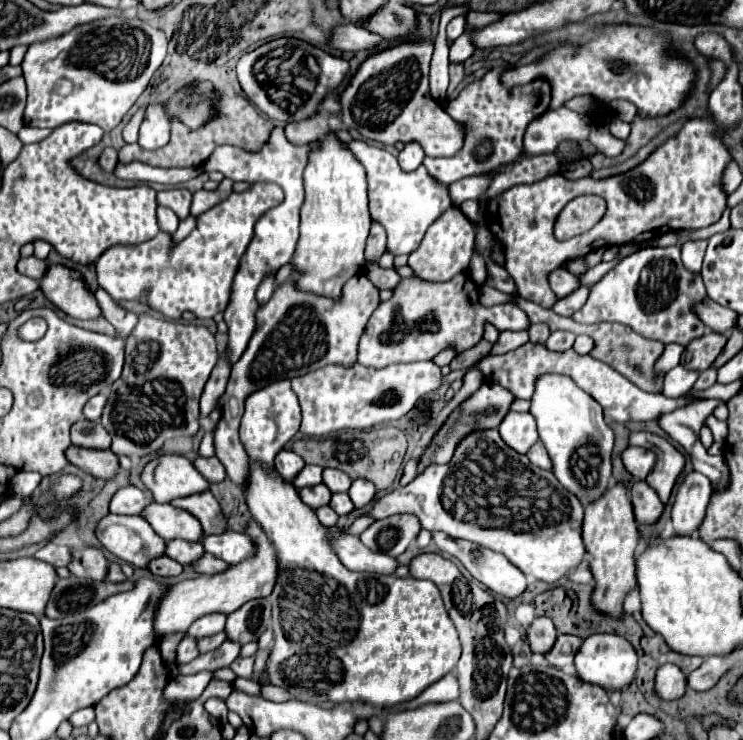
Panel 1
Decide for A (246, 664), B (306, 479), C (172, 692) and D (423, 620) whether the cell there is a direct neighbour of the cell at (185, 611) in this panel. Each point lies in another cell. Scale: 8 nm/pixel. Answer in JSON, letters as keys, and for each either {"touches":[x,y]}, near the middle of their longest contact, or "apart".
{"A":"apart","B":"apart","C":"apart","D":{"touches":[274,549]}}

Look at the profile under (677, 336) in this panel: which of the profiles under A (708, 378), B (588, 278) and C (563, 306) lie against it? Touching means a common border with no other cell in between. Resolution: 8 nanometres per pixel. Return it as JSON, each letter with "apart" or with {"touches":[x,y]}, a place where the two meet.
{"A":"apart","B":{"touches":[606,272]},"C":{"touches":[584,302]}}

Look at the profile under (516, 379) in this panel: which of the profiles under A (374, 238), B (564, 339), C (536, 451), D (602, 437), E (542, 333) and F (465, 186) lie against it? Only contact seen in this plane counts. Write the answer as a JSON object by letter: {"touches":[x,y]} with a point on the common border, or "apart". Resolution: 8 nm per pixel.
{"A":"apart","B":{"touches":[556,351]},"C":"apart","D":{"touches":[576,385]},"E":{"touches":[536,343]},"F":"apart"}

